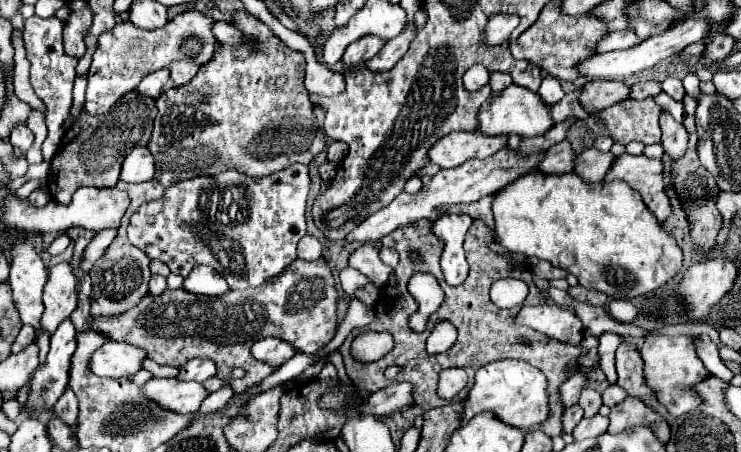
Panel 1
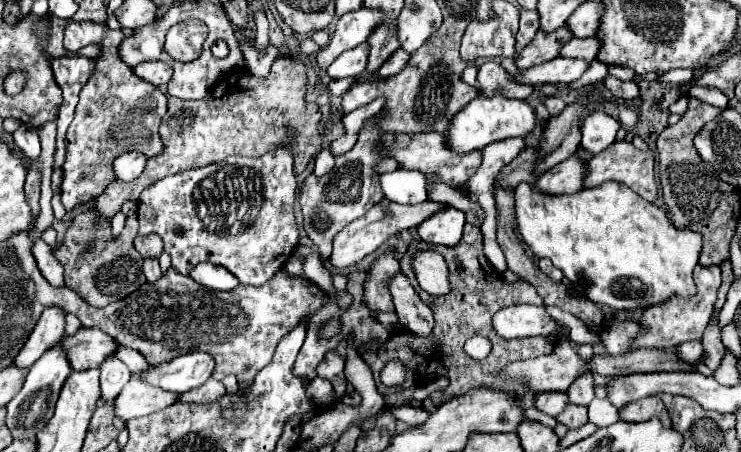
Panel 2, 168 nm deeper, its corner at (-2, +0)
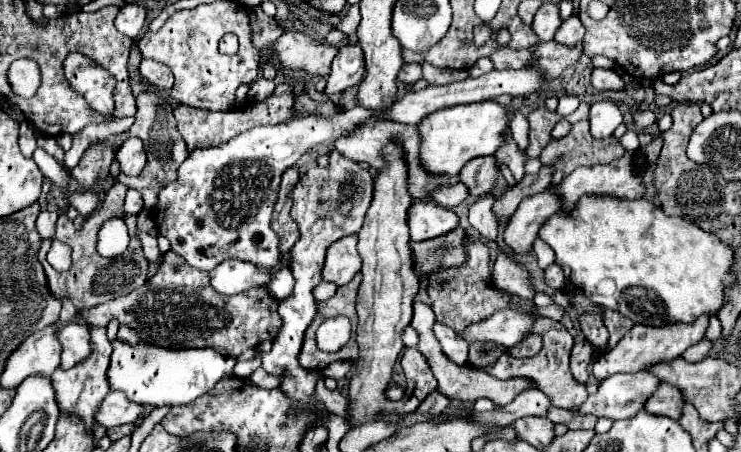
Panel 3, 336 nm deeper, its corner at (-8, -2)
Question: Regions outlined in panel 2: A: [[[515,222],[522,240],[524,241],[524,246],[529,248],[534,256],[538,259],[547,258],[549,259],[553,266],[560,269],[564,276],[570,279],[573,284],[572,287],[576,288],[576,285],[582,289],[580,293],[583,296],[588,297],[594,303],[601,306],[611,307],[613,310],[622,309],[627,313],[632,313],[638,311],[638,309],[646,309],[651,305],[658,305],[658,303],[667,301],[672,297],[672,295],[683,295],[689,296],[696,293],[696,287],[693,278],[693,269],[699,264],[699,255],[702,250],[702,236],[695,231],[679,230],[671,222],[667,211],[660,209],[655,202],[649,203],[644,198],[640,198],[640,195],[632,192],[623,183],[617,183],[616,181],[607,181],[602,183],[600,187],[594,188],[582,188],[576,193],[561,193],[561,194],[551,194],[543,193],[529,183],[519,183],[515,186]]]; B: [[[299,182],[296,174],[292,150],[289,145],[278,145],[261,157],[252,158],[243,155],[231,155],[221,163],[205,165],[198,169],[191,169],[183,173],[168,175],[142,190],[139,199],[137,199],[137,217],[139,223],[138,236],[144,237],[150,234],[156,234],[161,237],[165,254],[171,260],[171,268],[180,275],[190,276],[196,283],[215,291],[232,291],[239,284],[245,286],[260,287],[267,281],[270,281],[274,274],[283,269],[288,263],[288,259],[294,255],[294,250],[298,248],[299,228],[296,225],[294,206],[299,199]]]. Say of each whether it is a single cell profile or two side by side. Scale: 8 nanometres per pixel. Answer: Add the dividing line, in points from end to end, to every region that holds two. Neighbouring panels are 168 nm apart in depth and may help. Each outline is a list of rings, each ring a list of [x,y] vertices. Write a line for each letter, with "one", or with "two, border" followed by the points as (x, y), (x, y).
A: one
B: two, border (189, 275), (188, 273), (199, 262), (206, 261), (224, 266), (237, 278), (239, 283)

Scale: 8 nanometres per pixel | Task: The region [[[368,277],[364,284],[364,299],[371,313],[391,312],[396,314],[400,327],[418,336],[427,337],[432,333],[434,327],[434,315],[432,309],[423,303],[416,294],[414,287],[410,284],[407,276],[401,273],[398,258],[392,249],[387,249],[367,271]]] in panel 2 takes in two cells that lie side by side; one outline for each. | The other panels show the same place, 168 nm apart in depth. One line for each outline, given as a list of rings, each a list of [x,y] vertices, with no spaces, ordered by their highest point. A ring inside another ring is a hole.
[[[387,249],[367,271],[368,277],[364,284],[364,299],[371,313],[395,312],[395,305],[387,287],[387,281],[395,273],[401,272],[398,258],[392,249]]]
[[[401,272],[395,273],[387,281],[391,297],[395,305],[395,312],[400,327],[418,336],[427,337],[434,327],[432,309],[423,303],[410,284],[407,276]]]

